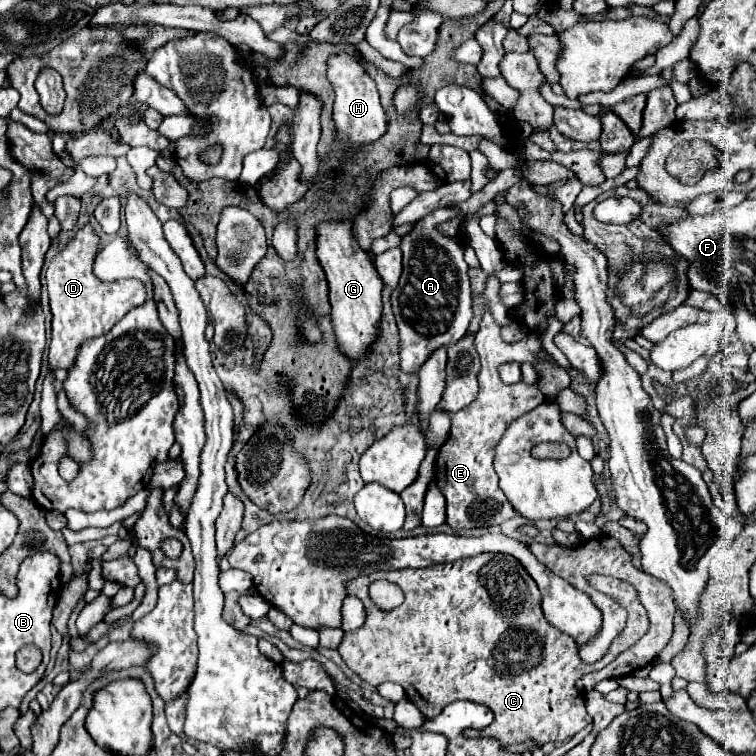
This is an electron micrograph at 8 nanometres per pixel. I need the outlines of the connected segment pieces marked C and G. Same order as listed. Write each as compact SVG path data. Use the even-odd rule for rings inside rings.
M479 554L473 558L463 558L451 564L429 566L421 570L403 568L389 572L375 572L369 576L361 576L359 580L347 582L347 590L351 596L357 596L365 604L367 622L363 628L345 634L339 644L339 654L345 664L359 674L367 684L379 686L383 682L397 682L405 688L407 698L419 708L425 718L435 718L441 710L455 700L471 700L477 704L485 704L493 710L495 722L485 730L467 730L467 738L491 736L499 738L503 746L523 744L523 742L565 742L573 738L579 730L589 726L593 720L585 710L585 698L577 690L575 682L591 672L601 670L611 660L615 660L623 650L631 648L649 628L647 612L637 598L637 590L623 580L611 576L591 576L591 586L595 590L605 592L615 602L619 602L627 610L627 626L613 640L607 654L595 662L587 664L577 654L577 644L571 636L553 628L541 610L541 592L535 580L527 574L527 570L517 564L517 560L509 554ZM483 578L489 578L489 594ZM375 580L391 580L401 586L405 594L405 602L393 610L379 610L369 598L369 584Z
M325 220L317 224L317 260L327 276L329 302L333 308L331 322L335 336L339 338L339 346L343 346L349 358L363 358L371 338L375 338L375 322L379 322L379 314L383 310L383 282L367 252L359 248L351 220Z

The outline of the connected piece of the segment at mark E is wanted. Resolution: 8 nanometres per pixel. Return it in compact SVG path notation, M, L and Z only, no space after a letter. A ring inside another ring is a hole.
M487 304L485 312L483 312L483 316L481 316L481 328L479 328L479 332L475 334L475 348L477 348L477 352L479 352L479 356L481 356L479 396L477 396L475 402L471 402L467 408L459 410L459 414L453 414L453 416L451 416L451 434L449 434L447 442L439 448L437 462L435 462L435 480L437 480L437 486L439 486L441 494L443 494L445 500L447 500L447 520L445 520L445 522L447 522L453 530L477 528L477 526L487 526L487 524L503 524L503 522L511 520L511 518L517 514L517 512L513 510L513 506L507 502L505 494L501 492L501 488L499 488L499 484L497 484L499 478L497 478L495 470L493 470L493 454L495 454L493 450L495 450L499 438L503 436L503 430L505 430L515 418L519 418L519 416L527 414L529 410L537 408L537 406L543 402L543 394L557 396L559 386L567 388L567 386L571 384L567 372L565 372L561 366L557 366L557 364L549 366L547 362L539 362L537 356L539 354L539 348L541 348L541 342L539 342L539 338L537 338L535 334L529 334L527 338L523 338L523 342L515 342L515 344L503 342L501 336L499 336L499 324L493 320L493 314L491 314L491 310L489 310L489 304ZM513 360L520 363L531 363L537 366L537 370L539 370L539 386L541 386L543 394L541 394L541 390L539 390L537 386L529 386L529 384L525 384L525 382L519 382L519 384L513 384L513 386L507 386L507 384L501 382L497 368L499 368L501 364L505 364L505 362L513 362Z

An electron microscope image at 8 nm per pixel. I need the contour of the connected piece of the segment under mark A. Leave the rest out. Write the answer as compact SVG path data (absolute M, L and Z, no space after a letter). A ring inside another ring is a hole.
M439 208L427 218L419 220L415 224L415 230L407 236L403 236L401 250L403 250L403 274L399 280L399 286L391 294L391 304L393 304L393 314L395 322L399 328L399 354L401 354L401 368L405 372L417 372L419 366L427 360L427 354L431 350L437 350L439 346L445 346L453 340L459 340L465 336L471 320L473 320L473 302L471 302L471 292L469 292L469 278L467 278L467 262L463 260L463 242L457 238L445 238L441 236L435 228L441 222L453 220L459 212L455 208Z

